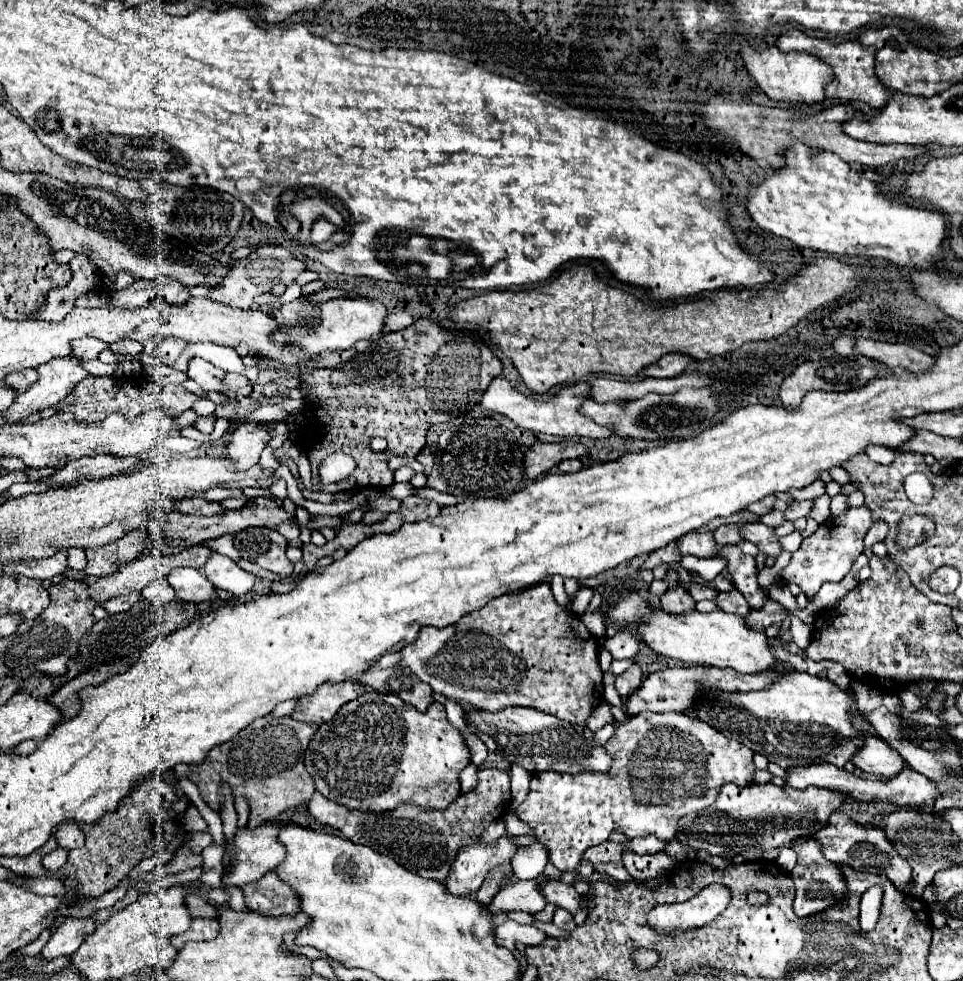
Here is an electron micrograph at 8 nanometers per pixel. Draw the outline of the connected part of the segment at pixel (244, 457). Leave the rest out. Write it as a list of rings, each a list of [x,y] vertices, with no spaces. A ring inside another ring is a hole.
[[[254,423],[240,425],[230,437],[224,449],[224,457],[234,461],[234,467],[238,471],[248,471],[252,465],[258,463],[260,451],[268,445],[268,441],[270,441],[270,435],[260,425],[254,425]]]

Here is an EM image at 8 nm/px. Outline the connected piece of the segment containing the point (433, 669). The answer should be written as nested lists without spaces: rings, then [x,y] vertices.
[[[548,583],[528,587],[524,591],[506,593],[488,601],[482,609],[464,615],[456,625],[442,629],[422,627],[418,639],[402,649],[400,667],[410,667],[432,691],[446,695],[462,705],[474,705],[484,711],[500,711],[504,707],[532,707],[550,713],[562,721],[584,725],[594,705],[604,701],[602,669],[598,663],[598,641],[588,633],[580,617],[560,607]]]

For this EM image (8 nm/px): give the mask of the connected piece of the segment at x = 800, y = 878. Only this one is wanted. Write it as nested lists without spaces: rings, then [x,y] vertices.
[[[808,839],[804,843],[794,845],[792,849],[798,853],[798,863],[790,873],[794,879],[794,885],[796,885],[794,913],[798,917],[808,917],[808,915],[814,915],[814,913],[824,911],[824,909],[832,907],[834,903],[838,903],[846,895],[846,881],[844,881],[844,875],[838,869],[838,865],[824,859],[820,843],[814,839]]]

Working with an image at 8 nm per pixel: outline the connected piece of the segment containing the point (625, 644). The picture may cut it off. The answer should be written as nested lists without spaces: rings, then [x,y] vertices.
[[[618,631],[614,637],[610,637],[610,639],[604,641],[604,647],[616,659],[632,659],[638,653],[640,641],[630,631]]]

